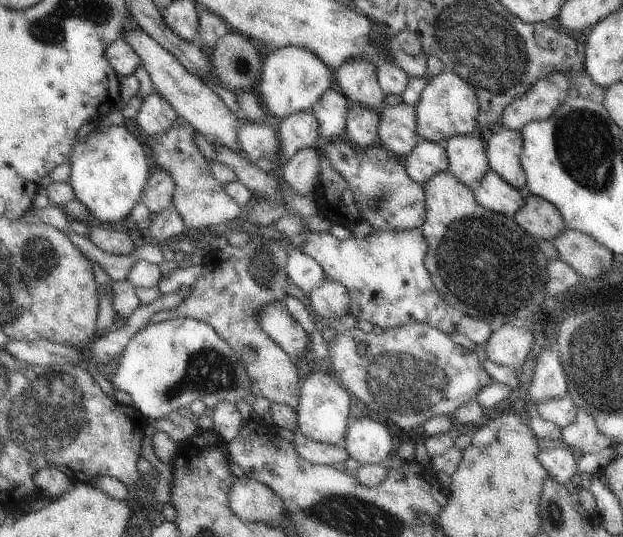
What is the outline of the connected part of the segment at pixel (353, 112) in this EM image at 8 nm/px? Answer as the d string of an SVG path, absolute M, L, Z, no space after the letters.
M352 104L346 116L344 138L357 149L367 149L379 143L380 113L359 104Z

